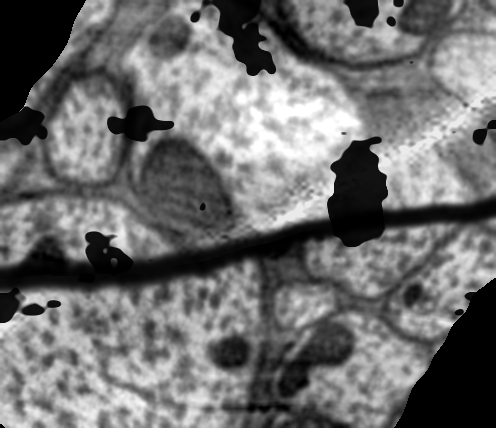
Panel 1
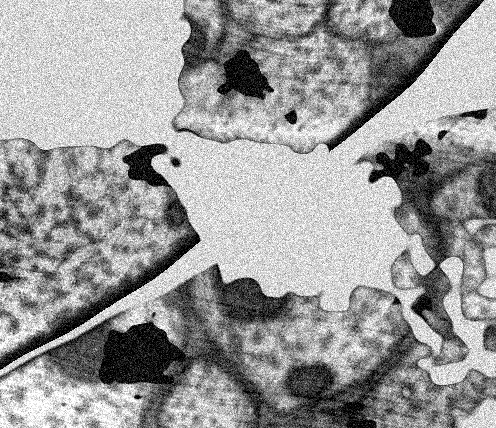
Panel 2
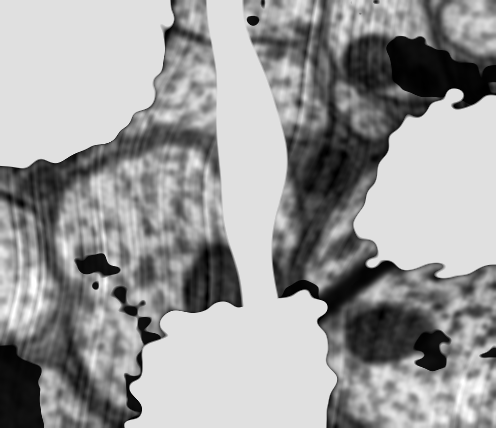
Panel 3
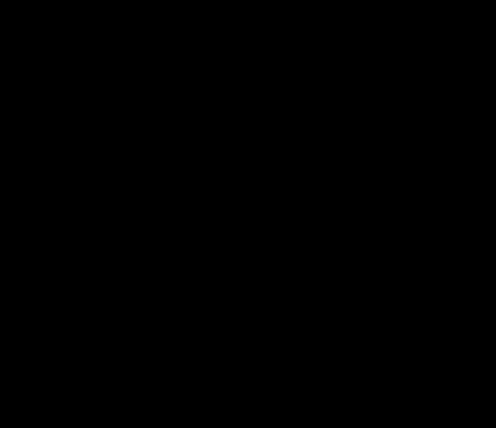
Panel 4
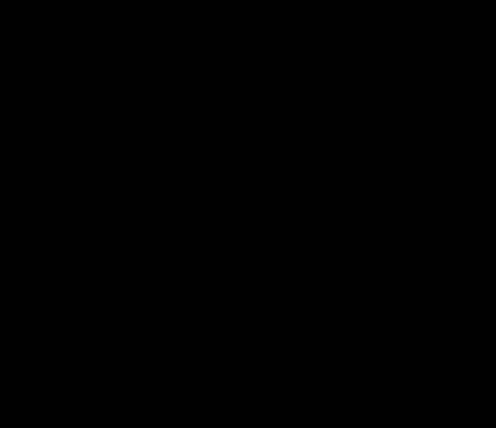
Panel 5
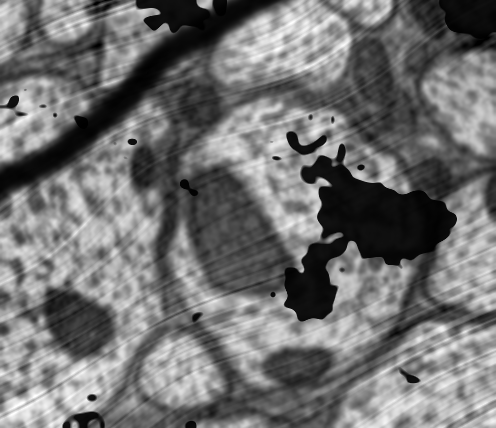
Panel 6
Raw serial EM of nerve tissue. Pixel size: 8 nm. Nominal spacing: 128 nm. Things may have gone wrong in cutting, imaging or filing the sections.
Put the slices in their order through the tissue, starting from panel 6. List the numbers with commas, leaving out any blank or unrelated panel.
6, 2, 3, 1

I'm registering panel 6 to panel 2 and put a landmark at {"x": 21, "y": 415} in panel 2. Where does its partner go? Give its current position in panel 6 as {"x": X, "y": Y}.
{"x": 28, "y": 391}

